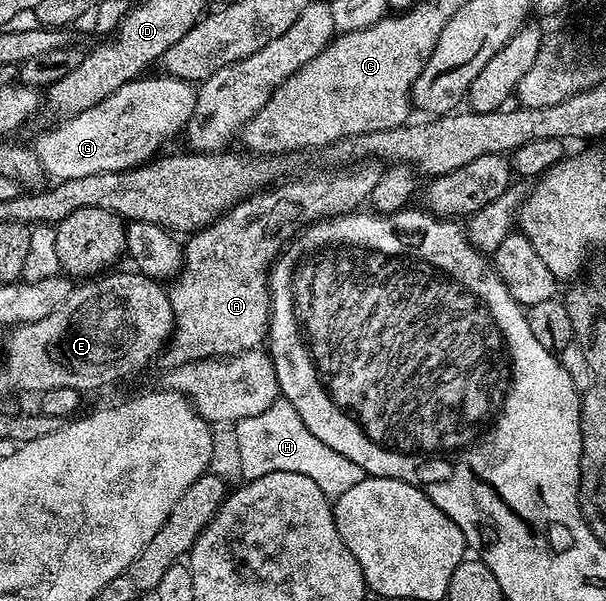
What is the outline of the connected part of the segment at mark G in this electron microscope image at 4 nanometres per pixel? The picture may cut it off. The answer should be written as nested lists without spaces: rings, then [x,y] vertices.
[[[160,75],[127,82],[115,94],[103,98],[103,102],[95,102],[89,110],[62,119],[58,128],[43,133],[35,143],[35,151],[46,177],[70,180],[87,178],[87,174],[140,168],[154,159],[172,136],[184,133],[195,110],[197,88],[188,80]]]

